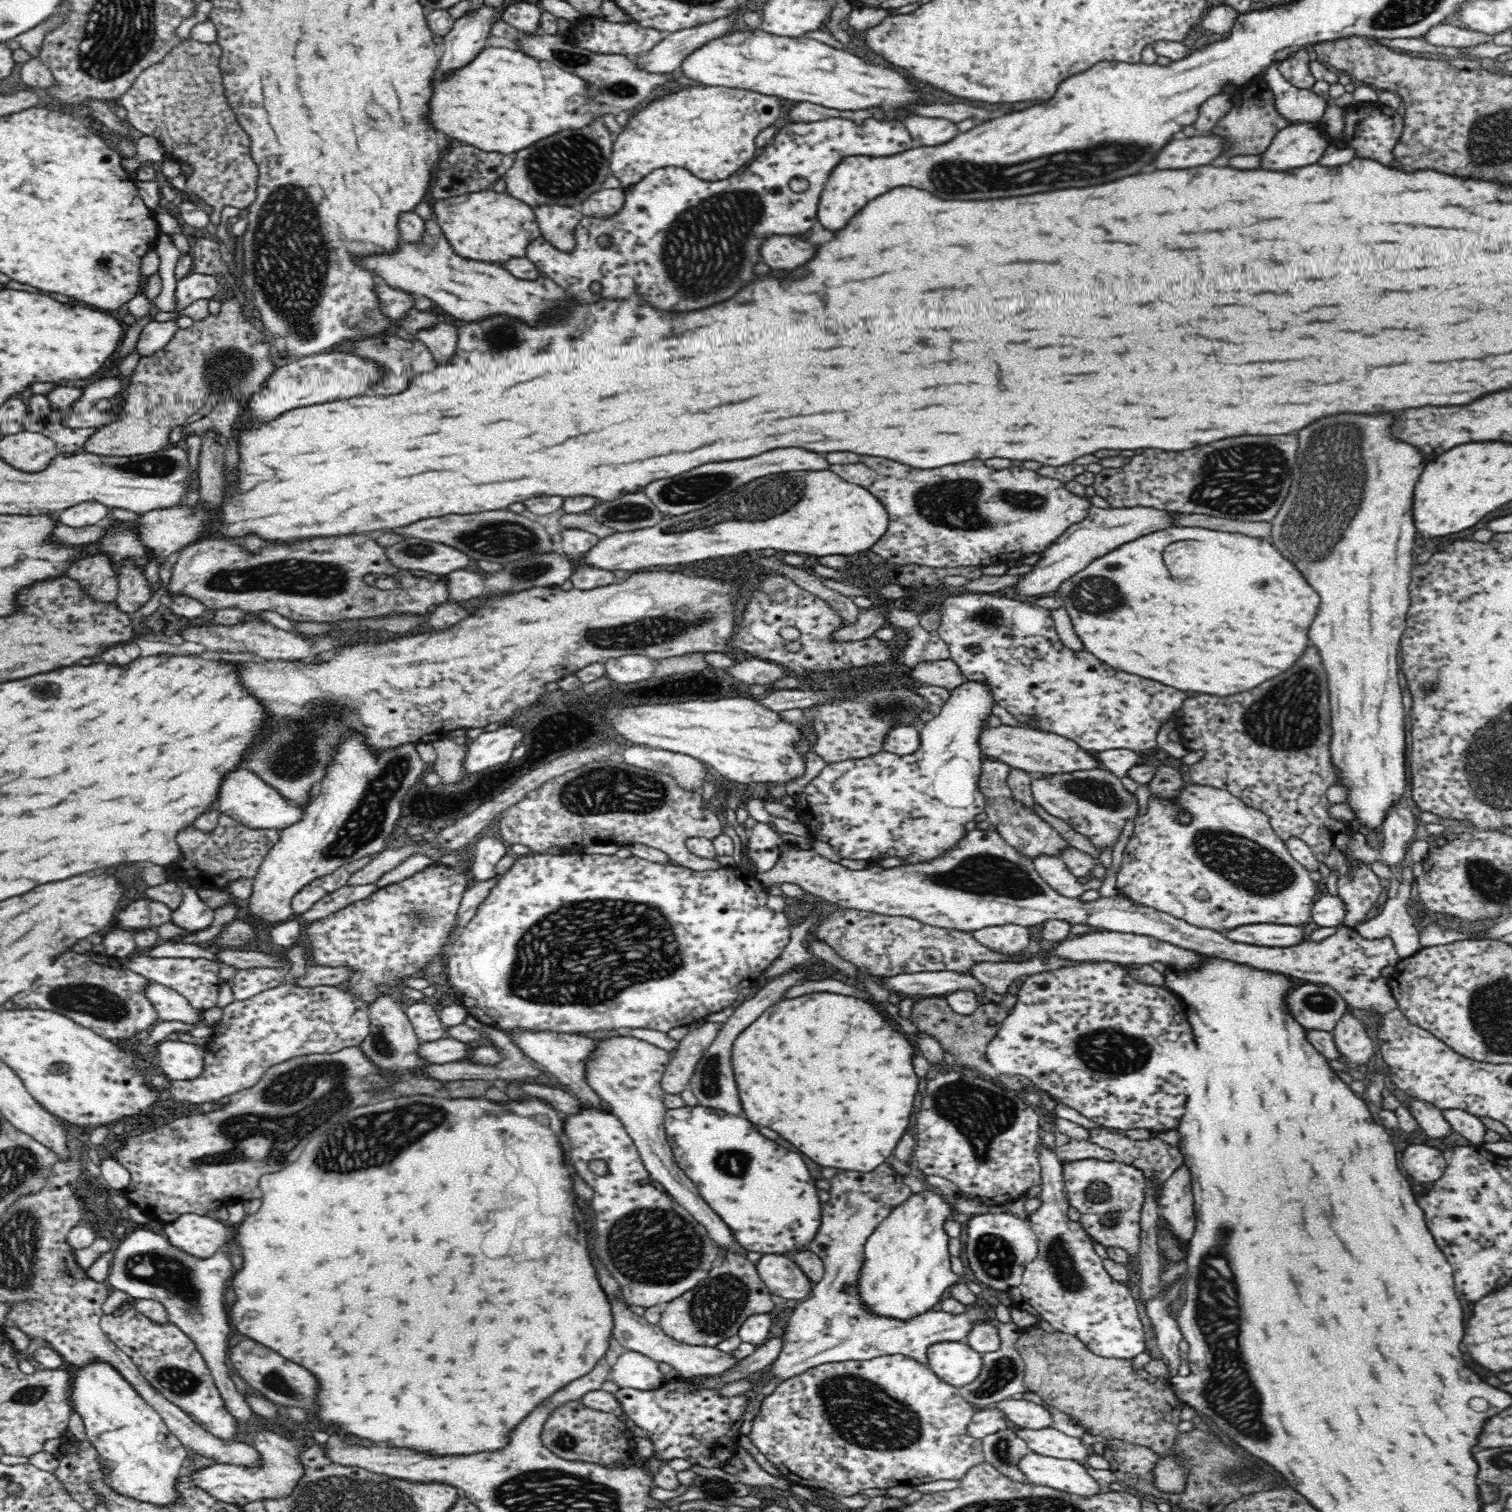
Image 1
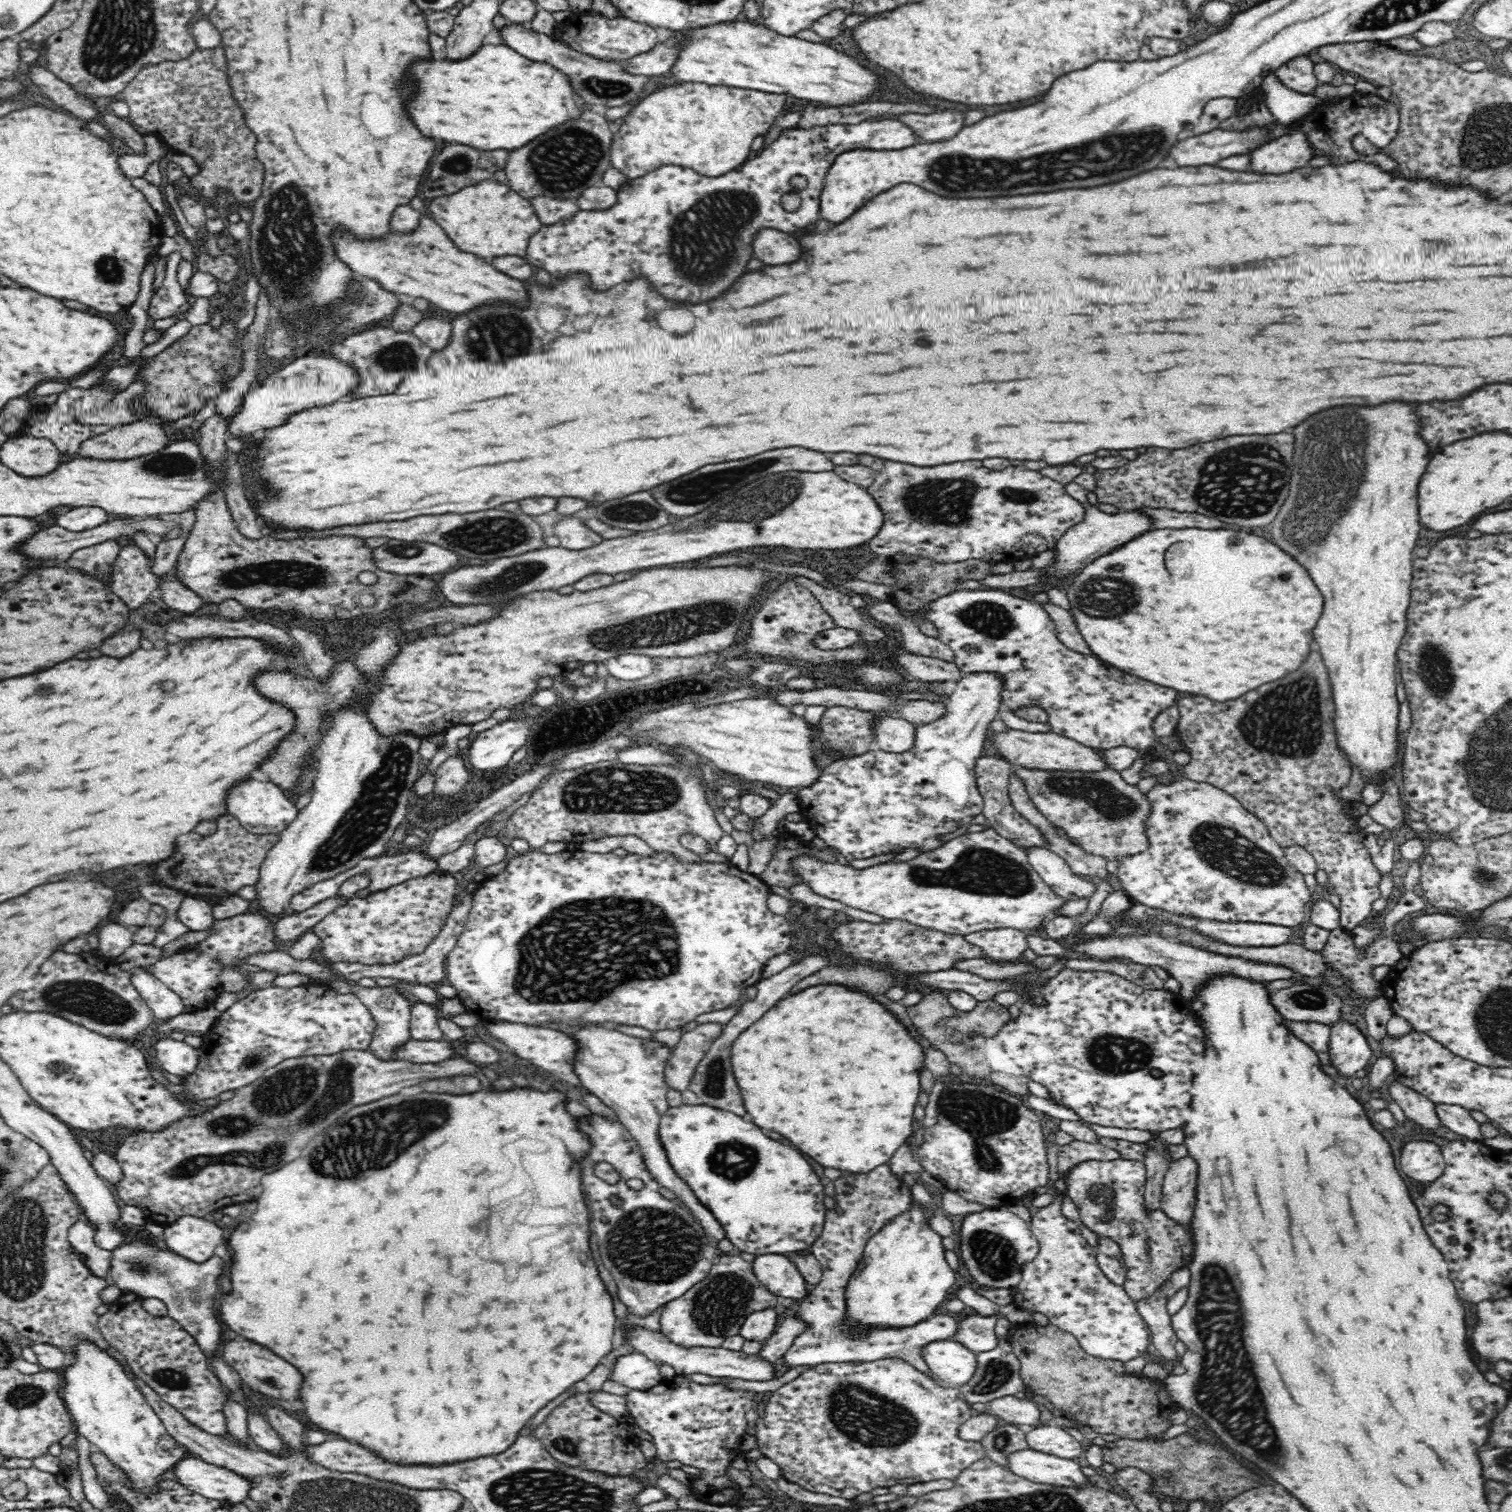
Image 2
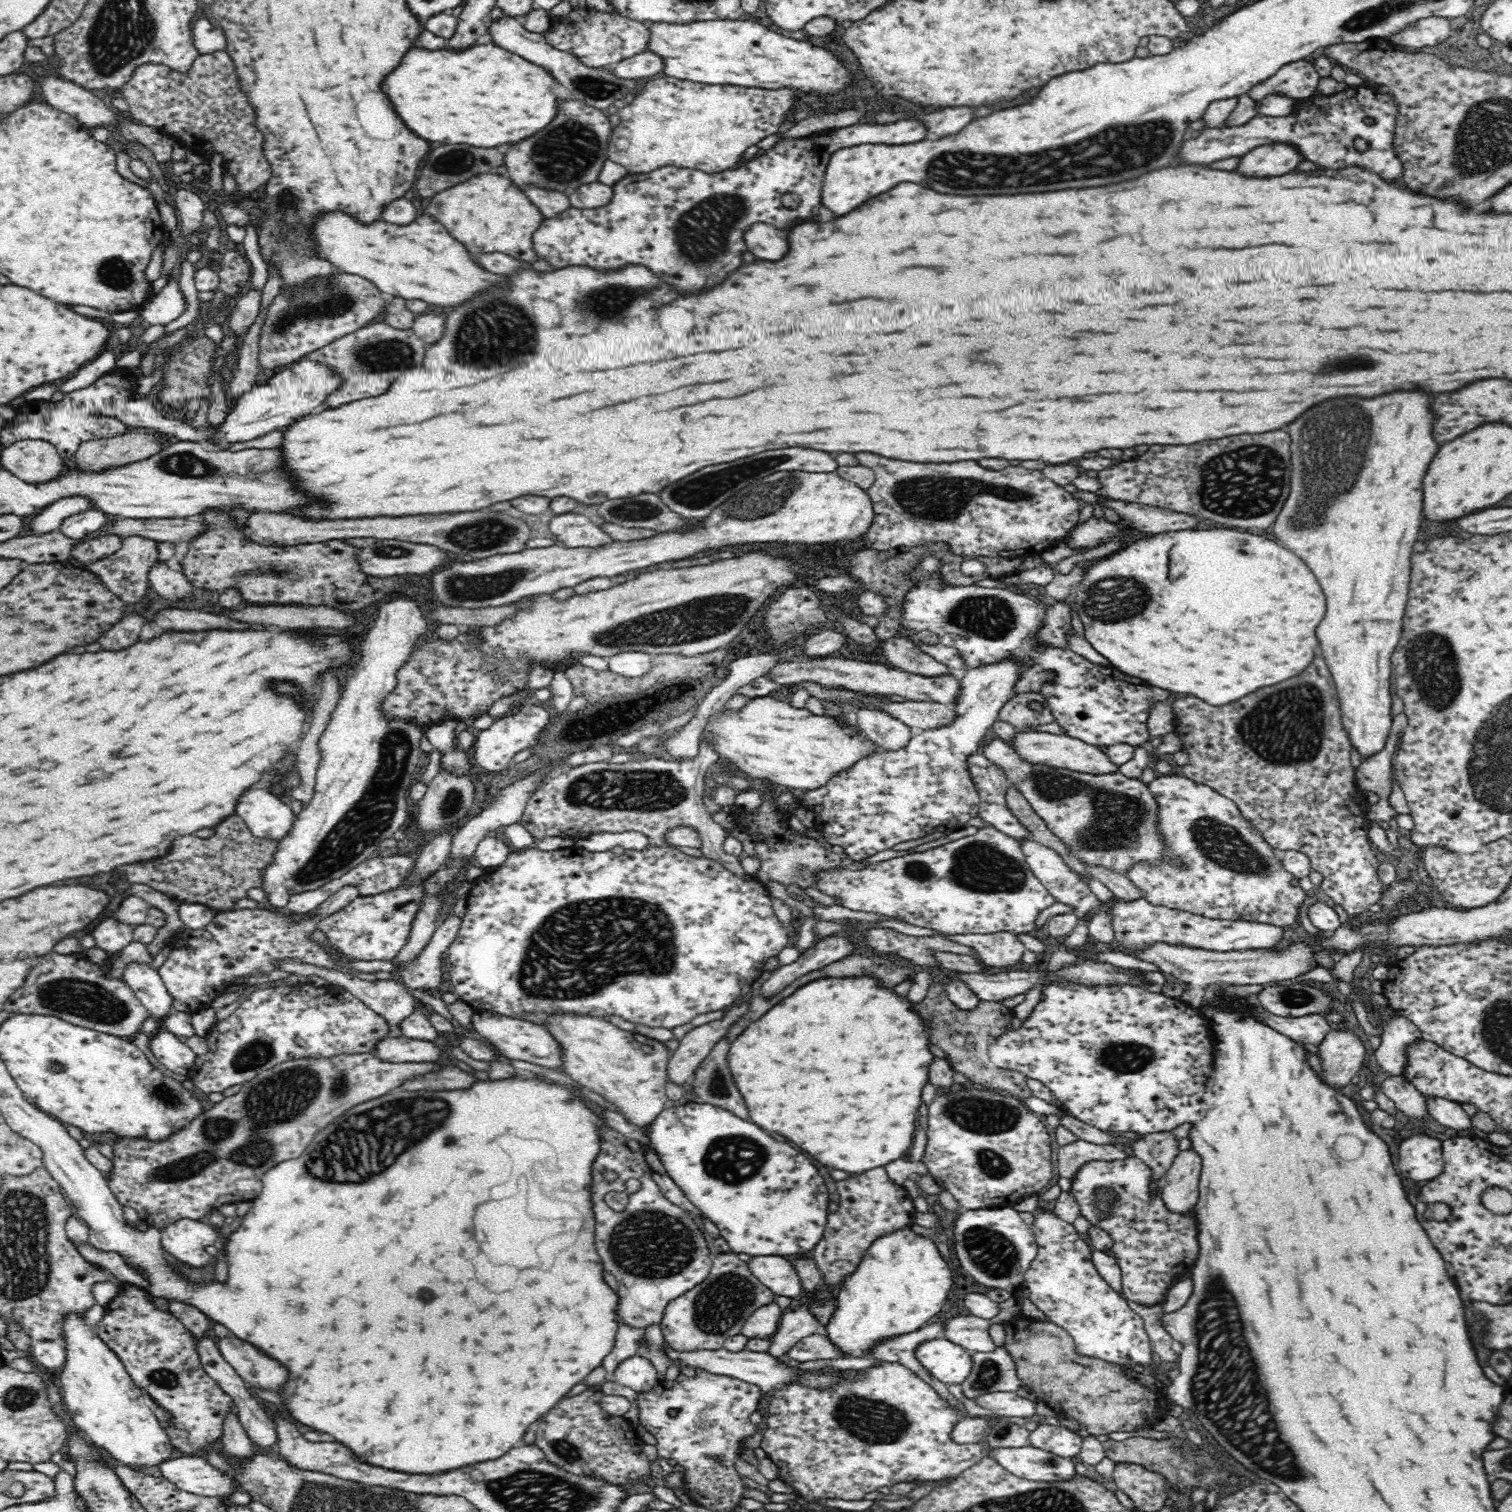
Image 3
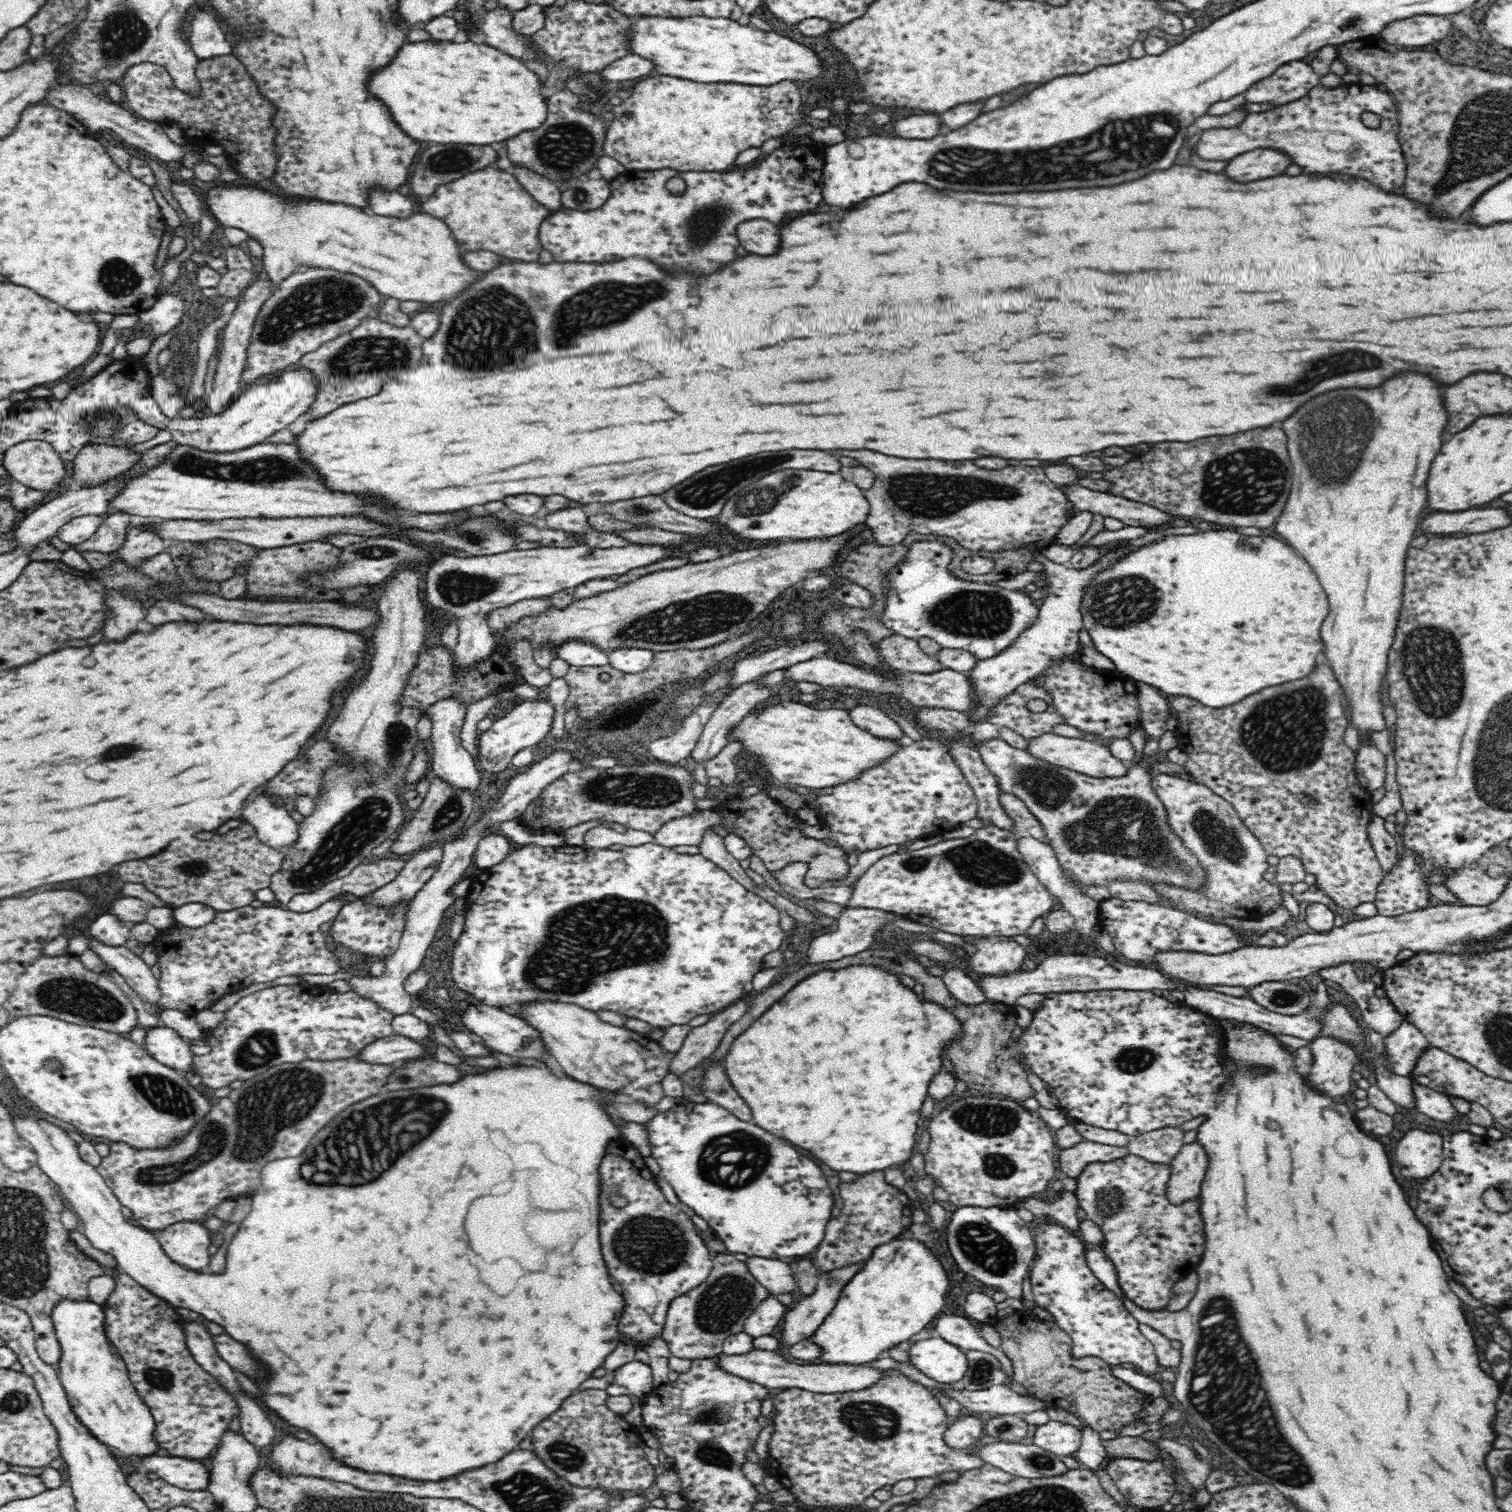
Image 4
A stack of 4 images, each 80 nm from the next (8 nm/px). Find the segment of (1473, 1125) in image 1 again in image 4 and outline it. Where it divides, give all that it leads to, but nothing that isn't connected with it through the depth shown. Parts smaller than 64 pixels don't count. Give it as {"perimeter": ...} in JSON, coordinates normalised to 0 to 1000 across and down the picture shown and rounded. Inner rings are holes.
{"perimeter":[[[935,714],[933,714],[933,719],[935,723],[935,733],[954,742],[963,742],[964,741],[964,735],[959,731],[958,724],[947,721],[945,718],[938,717]]]}

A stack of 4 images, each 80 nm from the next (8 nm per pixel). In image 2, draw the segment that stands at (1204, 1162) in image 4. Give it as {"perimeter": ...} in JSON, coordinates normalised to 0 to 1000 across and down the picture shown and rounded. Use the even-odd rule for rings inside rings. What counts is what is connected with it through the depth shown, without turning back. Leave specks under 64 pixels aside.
{"perimeter":[[[787,765],[774,769],[769,780],[767,799],[777,808],[788,811],[792,795],[792,769]]]}

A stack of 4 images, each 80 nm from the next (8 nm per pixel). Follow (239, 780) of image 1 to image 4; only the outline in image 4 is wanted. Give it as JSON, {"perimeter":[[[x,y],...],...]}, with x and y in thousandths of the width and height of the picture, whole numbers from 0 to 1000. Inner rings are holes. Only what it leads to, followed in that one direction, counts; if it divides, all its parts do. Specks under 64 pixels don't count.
{"perimeter":[[[177,526],[162,532],[159,541],[167,545],[174,558],[183,563],[188,563],[197,556],[198,545],[188,534],[181,533]]]}

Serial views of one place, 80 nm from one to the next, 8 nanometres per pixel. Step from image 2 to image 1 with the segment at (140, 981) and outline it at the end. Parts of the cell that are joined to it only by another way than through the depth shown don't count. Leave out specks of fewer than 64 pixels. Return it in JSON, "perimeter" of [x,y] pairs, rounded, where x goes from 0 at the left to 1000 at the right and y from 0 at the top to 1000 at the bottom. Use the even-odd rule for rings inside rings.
{"perimeter":[[[97,648],[95,651],[97,659],[102,665],[106,675],[124,676],[128,677],[134,668],[130,667],[124,663],[124,661],[114,655],[112,652],[104,651],[101,648]]]}

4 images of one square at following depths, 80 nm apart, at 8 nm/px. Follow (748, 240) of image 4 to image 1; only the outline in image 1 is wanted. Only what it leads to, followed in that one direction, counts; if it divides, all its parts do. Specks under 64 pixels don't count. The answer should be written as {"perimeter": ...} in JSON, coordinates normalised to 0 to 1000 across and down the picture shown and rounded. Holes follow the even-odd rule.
{"perimeter":[[[511,156],[503,163],[504,172],[513,179],[525,179],[538,169],[540,164],[524,156]]]}

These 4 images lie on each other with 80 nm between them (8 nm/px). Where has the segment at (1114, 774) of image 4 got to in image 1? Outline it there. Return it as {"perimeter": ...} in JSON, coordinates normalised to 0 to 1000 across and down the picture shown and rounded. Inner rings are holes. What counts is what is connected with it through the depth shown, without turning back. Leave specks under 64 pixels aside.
{"perimeter":[[[661,479],[652,480],[649,484],[647,493],[651,501],[665,505],[669,509],[681,511],[689,511],[690,512],[701,512],[716,509],[726,509],[728,505],[722,497],[717,496],[712,491],[707,488],[688,483]]]}

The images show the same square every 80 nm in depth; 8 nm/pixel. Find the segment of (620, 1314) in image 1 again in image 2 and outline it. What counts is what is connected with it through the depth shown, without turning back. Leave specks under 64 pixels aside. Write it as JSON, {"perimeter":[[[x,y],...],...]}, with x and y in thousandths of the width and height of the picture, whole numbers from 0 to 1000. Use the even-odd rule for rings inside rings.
{"perimeter":[[[421,878],[415,885],[415,887],[421,894],[428,897],[430,899],[435,900],[435,902],[443,902],[446,905],[448,909],[468,909],[475,911],[489,911],[489,913],[500,913],[501,914],[508,914],[514,911],[512,903],[508,901],[502,896],[493,896],[491,894],[485,894],[477,890],[475,892],[458,891],[454,892],[446,890],[437,880],[431,881],[425,878]]]}

